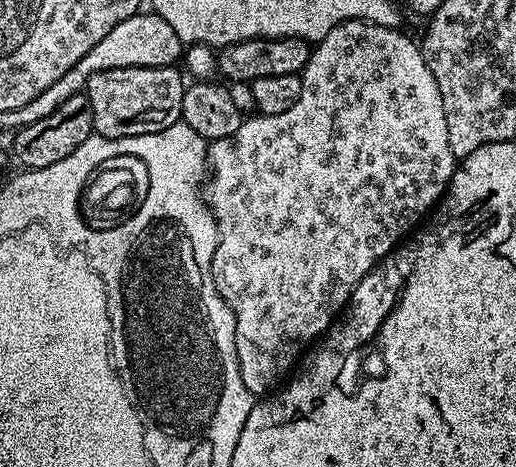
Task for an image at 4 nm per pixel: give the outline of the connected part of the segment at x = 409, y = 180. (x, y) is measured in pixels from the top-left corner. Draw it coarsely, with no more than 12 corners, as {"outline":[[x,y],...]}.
{"outline":[[335,25],[287,113],[208,144],[254,397],[453,179],[396,27]]}

